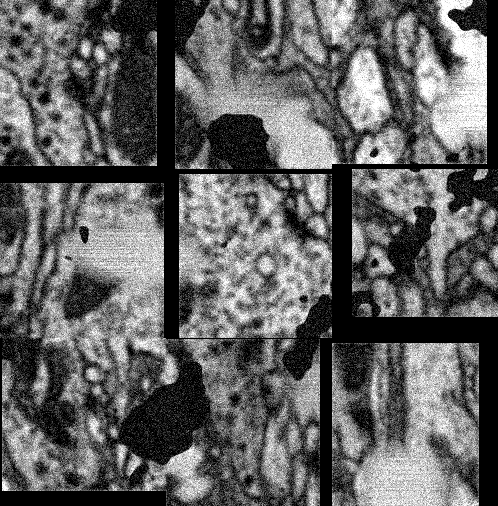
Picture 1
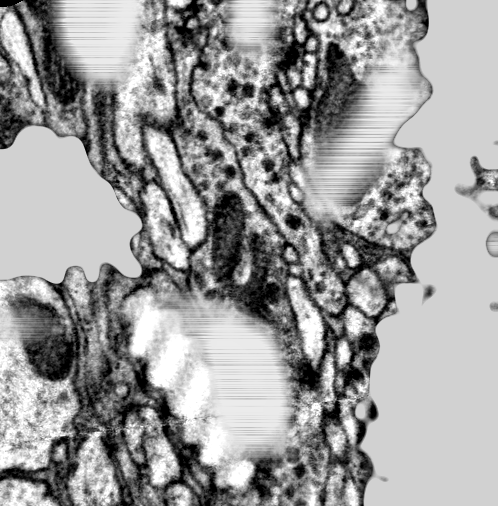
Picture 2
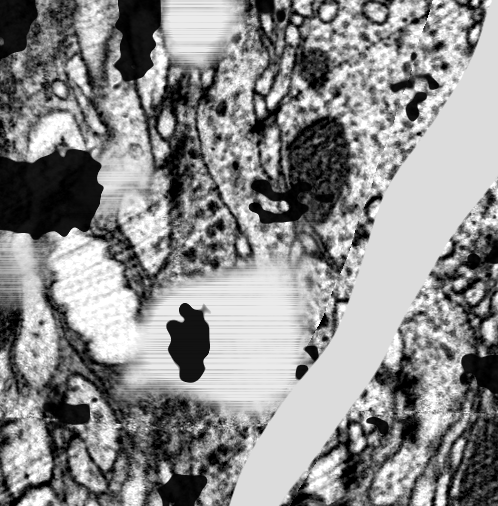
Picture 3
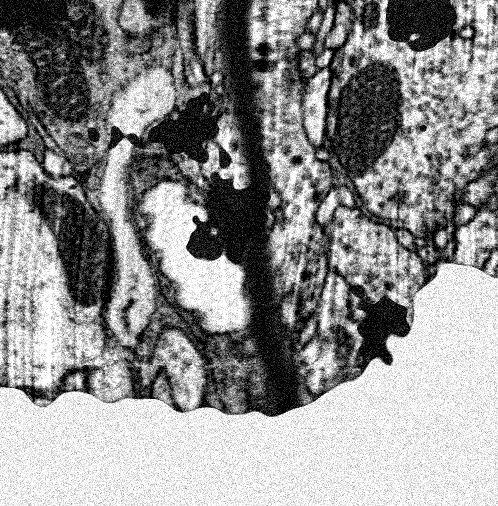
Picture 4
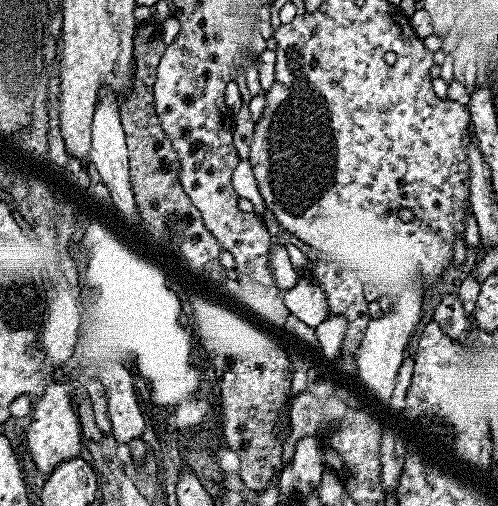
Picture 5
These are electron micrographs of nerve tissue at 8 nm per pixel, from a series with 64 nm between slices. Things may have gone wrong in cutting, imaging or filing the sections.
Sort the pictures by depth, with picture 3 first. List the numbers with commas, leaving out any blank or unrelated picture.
3, 4, 5, 2, 1

